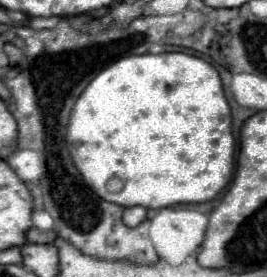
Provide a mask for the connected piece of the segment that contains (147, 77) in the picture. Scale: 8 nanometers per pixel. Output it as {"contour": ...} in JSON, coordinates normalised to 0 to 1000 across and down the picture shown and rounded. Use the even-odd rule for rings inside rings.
{"contour":[[[700,191],[483,199],[483,206],[461,206],[461,213],[431,220],[401,249],[386,249],[318,314],[318,329],[296,343],[296,357],[288,357],[288,372],[281,372],[273,401],[266,401],[266,430],[258,430],[258,458],[251,458],[251,523],[258,523],[258,552],[266,552],[273,588],[296,610],[296,625],[311,632],[333,682],[348,682],[348,697],[363,697],[378,718],[423,726],[423,733],[438,733],[453,747],[528,740],[543,755],[610,755],[610,747],[640,747],[640,740],[768,733],[768,726],[790,726],[858,661],[865,625],[873,625],[880,509],[873,509],[873,480],[865,480],[865,401],[858,401],[858,379],[850,379],[850,357],[843,357],[843,336],[835,336],[820,264],[775,220],[760,220],[745,206],[723,206],[723,199],[700,199]],[[423,639],[438,639],[461,661],[453,690],[438,690],[438,697],[416,697],[401,682],[401,661]]]}

